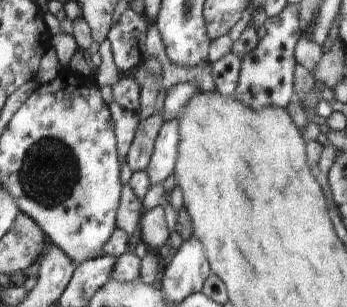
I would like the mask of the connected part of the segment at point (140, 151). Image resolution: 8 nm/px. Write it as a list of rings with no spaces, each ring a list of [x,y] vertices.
[[[160,112],[159,114],[152,113],[138,125],[126,156],[126,162],[132,172],[146,170],[162,123],[163,118]]]

